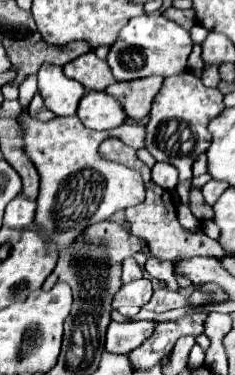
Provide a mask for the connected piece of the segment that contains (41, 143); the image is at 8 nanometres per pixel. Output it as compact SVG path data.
M28 77L20 85L18 101L22 111L16 121L22 131L24 151L40 175L40 195L36 201L38 207L34 221L48 243L54 243L58 251L66 251L92 223L106 221L116 211L124 211L144 201L144 181L140 173L124 165L104 161L98 155L98 145L106 137L118 137L126 145L144 145L144 125L122 123L110 131L94 131L84 127L76 115L54 117L48 123L40 123L28 113L28 105L34 95L36 77Z

